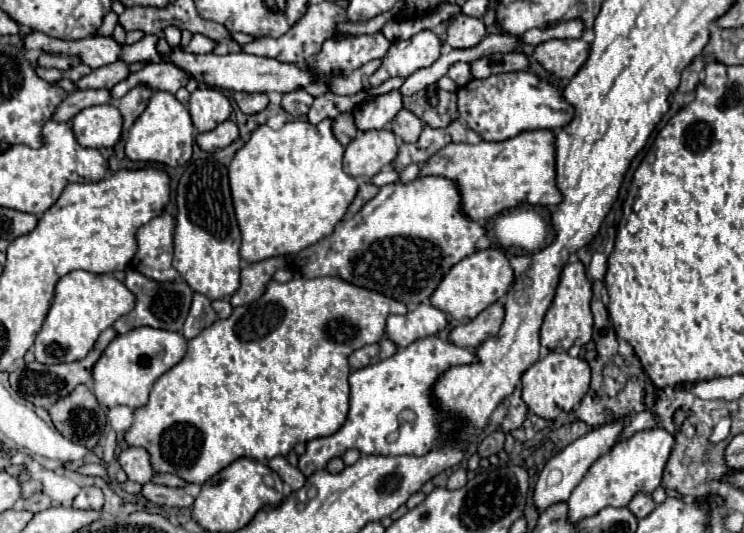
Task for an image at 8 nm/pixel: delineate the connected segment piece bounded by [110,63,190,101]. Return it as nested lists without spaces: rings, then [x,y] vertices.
[[[150,63],[144,69],[130,73],[124,81],[116,83],[110,93],[112,93],[112,101],[122,99],[130,89],[134,89],[136,85],[144,85],[152,91],[168,91],[168,93],[176,93],[180,87],[184,87],[190,81],[190,77],[178,69],[176,65],[170,63]]]

